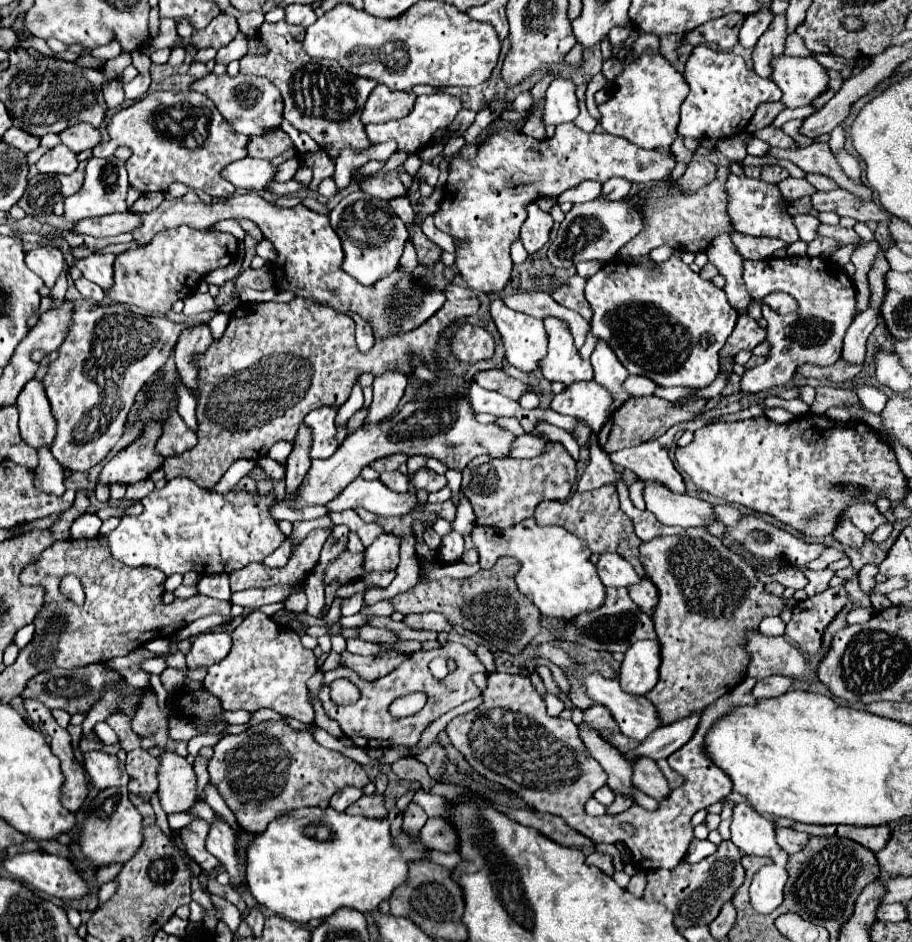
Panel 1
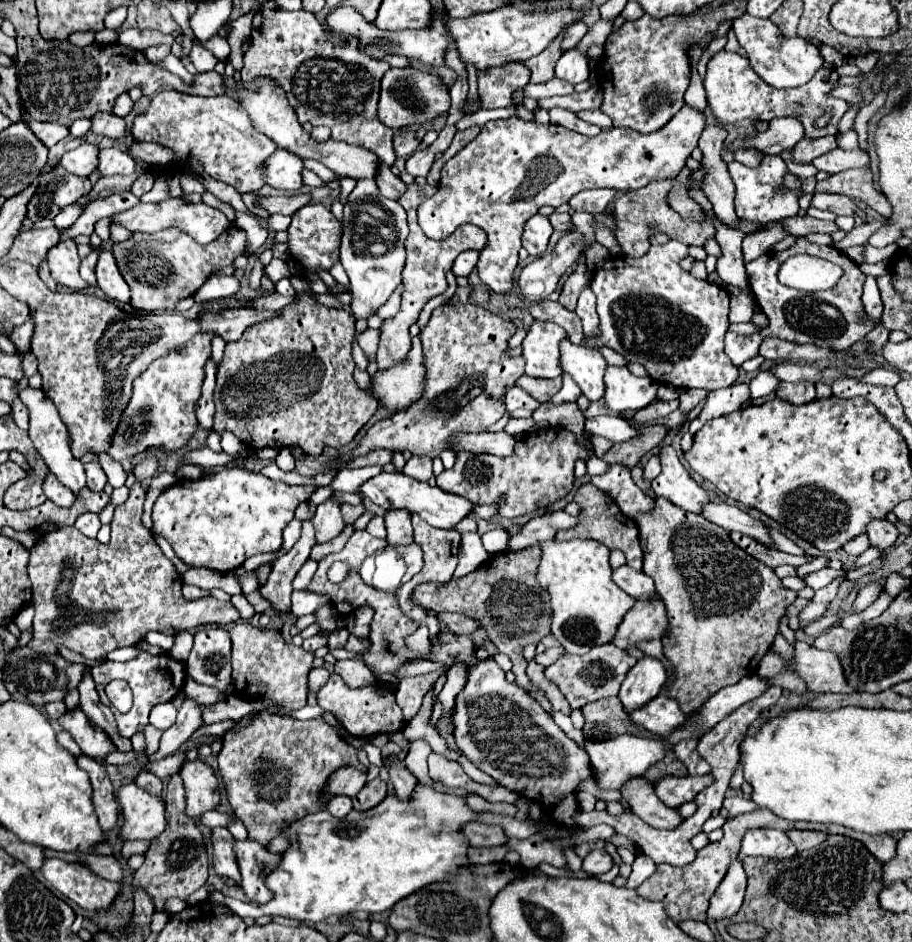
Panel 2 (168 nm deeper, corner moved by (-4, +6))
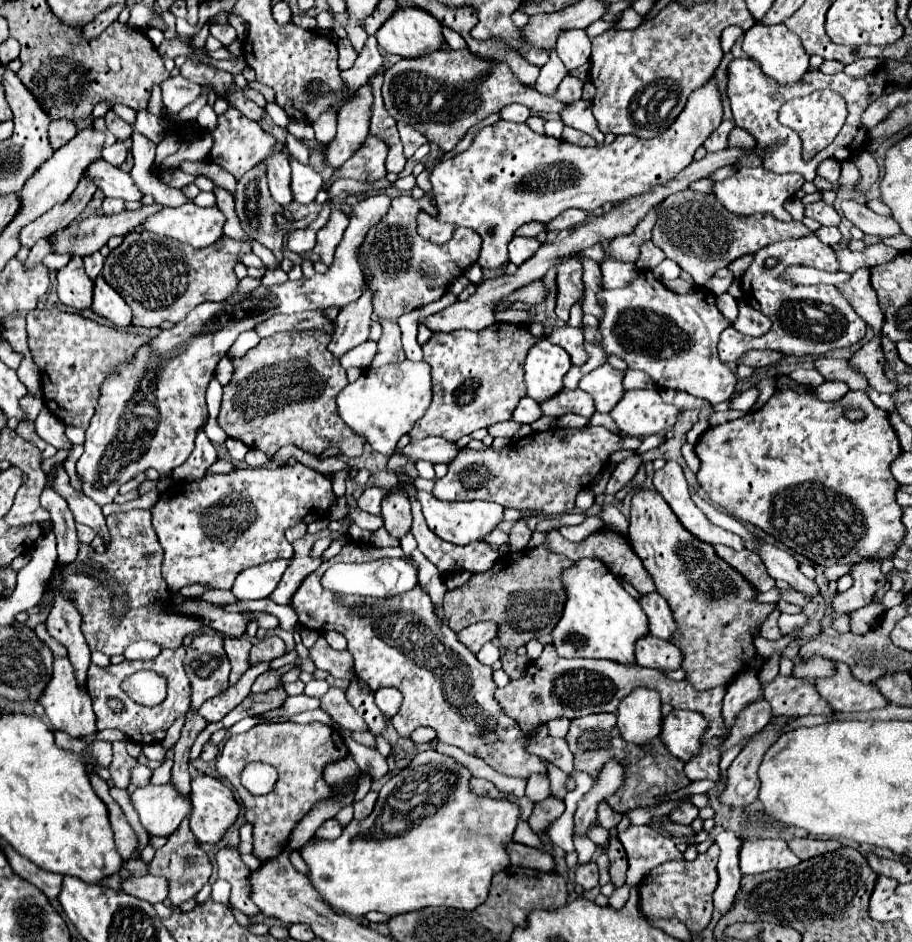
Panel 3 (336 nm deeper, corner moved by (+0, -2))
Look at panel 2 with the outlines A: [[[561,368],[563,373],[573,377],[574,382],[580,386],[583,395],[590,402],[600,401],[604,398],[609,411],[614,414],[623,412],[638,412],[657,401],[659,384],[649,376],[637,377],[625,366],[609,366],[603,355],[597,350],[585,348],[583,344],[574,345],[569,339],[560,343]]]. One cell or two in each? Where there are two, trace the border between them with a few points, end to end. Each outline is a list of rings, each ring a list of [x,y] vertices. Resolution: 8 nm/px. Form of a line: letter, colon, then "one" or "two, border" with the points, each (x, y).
A: two, border (608, 365), (603, 375), (604, 397)

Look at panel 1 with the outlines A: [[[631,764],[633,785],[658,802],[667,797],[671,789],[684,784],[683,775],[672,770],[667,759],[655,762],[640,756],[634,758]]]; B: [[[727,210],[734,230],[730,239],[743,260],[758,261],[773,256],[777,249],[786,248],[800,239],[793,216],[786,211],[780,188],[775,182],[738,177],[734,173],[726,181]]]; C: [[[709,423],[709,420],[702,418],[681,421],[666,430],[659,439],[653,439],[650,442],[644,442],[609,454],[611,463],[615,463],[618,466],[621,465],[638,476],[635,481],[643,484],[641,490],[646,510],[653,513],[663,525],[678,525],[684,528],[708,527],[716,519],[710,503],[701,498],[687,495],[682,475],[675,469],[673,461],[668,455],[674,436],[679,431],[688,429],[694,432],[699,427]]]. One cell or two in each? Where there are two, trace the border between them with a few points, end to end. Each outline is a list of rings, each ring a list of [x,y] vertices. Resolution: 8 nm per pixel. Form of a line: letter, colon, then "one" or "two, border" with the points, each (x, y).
A: two, border (656, 762), (655, 764), (670, 789)
B: two, border (734, 230), (754, 236), (778, 238), (787, 245)
C: two, border (638, 478), (658, 481), (674, 492), (684, 492)

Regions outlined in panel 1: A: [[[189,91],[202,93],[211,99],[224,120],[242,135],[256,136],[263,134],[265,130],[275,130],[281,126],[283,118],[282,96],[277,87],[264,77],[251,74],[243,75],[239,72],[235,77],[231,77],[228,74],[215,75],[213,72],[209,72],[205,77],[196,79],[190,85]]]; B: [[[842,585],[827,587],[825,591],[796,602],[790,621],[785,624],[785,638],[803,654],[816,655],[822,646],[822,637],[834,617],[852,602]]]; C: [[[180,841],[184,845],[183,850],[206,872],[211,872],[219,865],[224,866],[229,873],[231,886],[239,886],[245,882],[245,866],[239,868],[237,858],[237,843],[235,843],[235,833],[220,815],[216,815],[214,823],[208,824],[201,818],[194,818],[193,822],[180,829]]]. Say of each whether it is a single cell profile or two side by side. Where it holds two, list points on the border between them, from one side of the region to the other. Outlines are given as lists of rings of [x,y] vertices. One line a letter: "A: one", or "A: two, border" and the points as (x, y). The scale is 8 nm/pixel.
A: one
B: one
C: two, border (209, 824), (204, 846), (221, 864)

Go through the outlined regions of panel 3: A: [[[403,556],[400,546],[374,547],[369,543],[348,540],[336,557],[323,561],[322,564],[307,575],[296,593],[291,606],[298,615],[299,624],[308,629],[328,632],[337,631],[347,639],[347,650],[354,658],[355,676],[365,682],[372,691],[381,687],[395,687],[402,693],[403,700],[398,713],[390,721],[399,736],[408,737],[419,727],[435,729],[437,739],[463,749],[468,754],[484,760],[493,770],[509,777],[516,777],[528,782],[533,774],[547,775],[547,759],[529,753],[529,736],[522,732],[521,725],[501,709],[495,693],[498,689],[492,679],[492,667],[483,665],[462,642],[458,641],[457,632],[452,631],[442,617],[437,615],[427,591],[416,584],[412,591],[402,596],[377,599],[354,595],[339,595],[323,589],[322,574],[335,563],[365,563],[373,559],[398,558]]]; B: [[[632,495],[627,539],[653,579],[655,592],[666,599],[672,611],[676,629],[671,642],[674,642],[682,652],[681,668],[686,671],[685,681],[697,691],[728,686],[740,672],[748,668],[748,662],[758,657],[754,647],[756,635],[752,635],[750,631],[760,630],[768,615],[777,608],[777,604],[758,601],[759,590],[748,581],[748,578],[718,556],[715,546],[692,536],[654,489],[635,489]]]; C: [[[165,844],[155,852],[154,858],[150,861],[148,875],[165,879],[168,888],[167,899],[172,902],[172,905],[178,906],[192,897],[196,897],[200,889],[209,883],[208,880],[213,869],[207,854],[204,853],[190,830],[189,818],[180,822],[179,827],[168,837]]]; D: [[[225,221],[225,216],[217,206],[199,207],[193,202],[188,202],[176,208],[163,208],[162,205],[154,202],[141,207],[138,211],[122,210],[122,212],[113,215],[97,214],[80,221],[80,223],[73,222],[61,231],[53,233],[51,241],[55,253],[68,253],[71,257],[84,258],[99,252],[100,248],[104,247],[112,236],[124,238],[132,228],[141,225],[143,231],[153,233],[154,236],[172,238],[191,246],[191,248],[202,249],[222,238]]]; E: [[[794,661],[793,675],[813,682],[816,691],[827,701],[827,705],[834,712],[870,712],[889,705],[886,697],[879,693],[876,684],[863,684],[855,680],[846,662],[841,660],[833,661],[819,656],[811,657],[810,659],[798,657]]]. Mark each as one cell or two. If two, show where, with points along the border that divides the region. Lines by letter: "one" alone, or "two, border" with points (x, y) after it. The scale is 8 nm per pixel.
A: one
B: one
C: one
D: two, border (163, 208), (150, 213), (142, 220), (141, 224)
E: two, border (834, 661), (832, 663), (834, 670), (828, 676), (816, 677), (813, 681)

